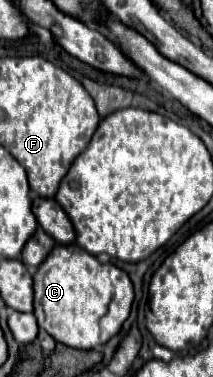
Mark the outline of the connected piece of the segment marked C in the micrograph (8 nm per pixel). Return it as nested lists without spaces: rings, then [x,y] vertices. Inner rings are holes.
[[[78,244],[56,246],[56,252],[44,260],[34,276],[34,316],[38,326],[52,334],[56,342],[78,350],[104,346],[116,336],[120,328],[112,324],[124,322],[130,314],[132,300],[134,286],[128,274],[114,264],[100,264],[96,256]]]

